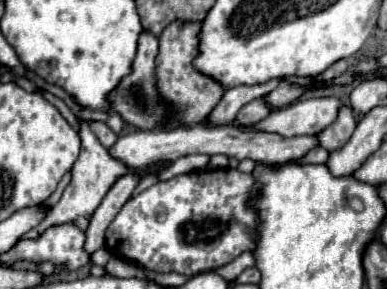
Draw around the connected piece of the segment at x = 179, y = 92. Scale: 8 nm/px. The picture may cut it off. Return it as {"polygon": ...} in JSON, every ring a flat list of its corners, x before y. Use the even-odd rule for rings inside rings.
{"polygon":[[172,22,160,36,158,88,162,90,162,96,178,112,178,118,182,118,186,126,198,124,206,114,210,114,224,92,214,80,198,74,192,68,192,58,196,54,198,42,198,26,200,22]]}

